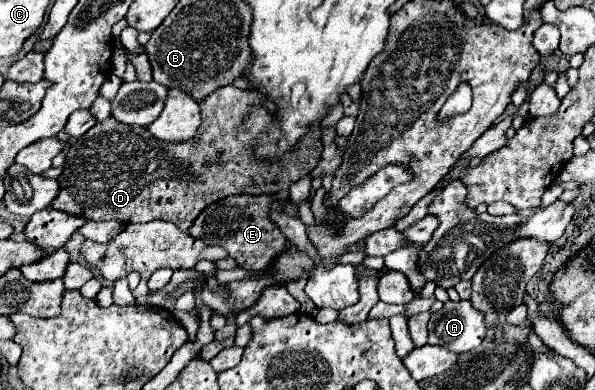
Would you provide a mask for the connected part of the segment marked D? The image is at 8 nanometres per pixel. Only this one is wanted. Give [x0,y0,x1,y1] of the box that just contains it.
[52,86,322,232]

